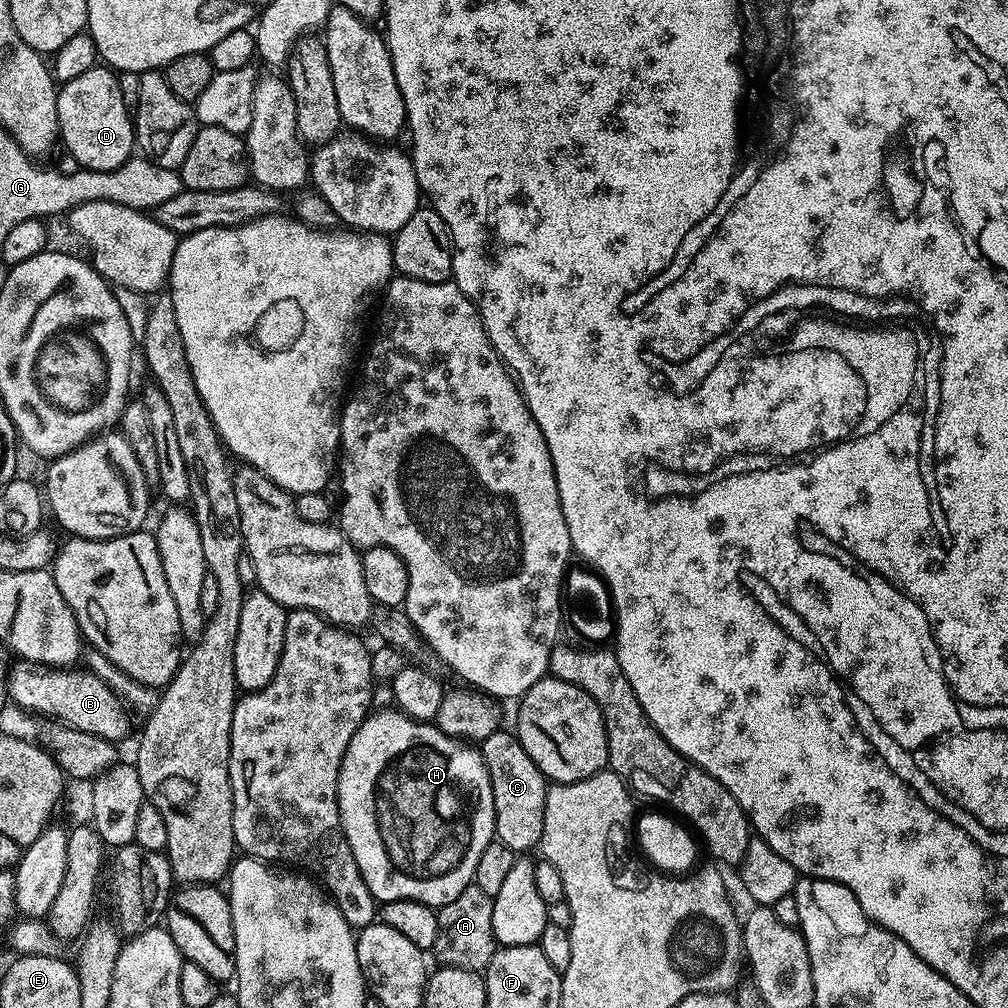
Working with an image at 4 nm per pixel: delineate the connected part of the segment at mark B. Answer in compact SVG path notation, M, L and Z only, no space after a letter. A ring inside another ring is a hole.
M17 659L6 672L9 701L28 712L37 712L40 716L56 716L52 718L59 718L67 727L76 728L80 732L120 742L132 728L128 721L130 712L124 700L95 673L82 670L77 674L76 670L29 664L27 660Z

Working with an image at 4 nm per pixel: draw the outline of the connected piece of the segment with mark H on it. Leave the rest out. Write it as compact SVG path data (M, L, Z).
M376 710L364 717L358 726L354 738L350 738L350 746L346 746L346 754L342 758L342 766L338 774L338 810L342 830L346 834L346 842L354 854L354 862L358 862L358 870L377 902L390 900L417 900L429 904L439 910L446 902L454 902L462 890L473 883L478 866L478 858L482 858L482 850L494 839L496 823L494 822L494 790L490 786L490 774L486 770L486 762L480 757L479 747L457 737L446 735L435 723L423 720L412 720L405 712L399 710Z

